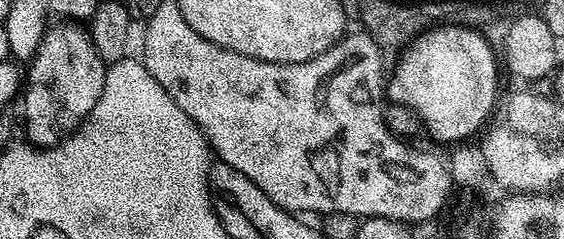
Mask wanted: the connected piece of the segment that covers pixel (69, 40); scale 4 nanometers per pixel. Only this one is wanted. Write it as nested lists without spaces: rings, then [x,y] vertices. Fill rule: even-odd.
[[[75,24],[63,25],[67,26],[52,25],[44,31],[35,57],[26,67],[25,89],[21,94],[23,118],[27,121],[26,137],[44,148],[57,145],[83,125],[87,113],[101,96],[107,75],[105,61],[91,42],[88,31],[78,30]]]

